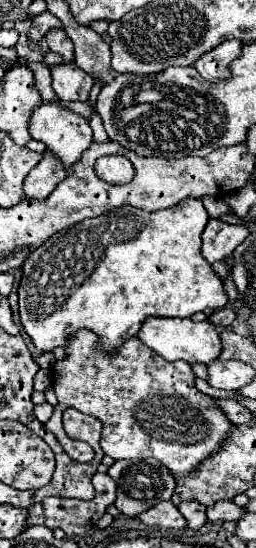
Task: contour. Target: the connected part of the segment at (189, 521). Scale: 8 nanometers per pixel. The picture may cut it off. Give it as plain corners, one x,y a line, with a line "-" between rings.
182,501
178,505
178,509
186,519
186,527
190,527
190,529
200,529
208,521
206,519
206,507
196,503
196,501

